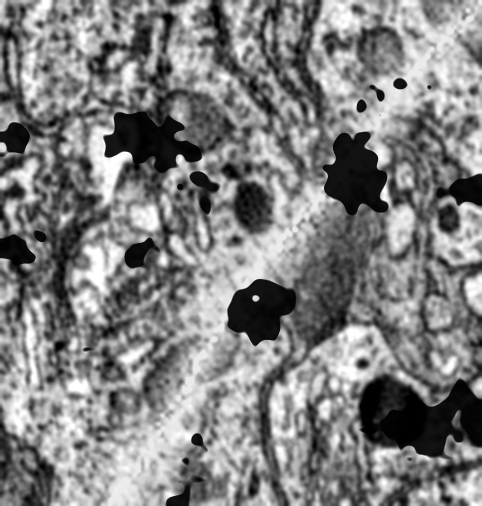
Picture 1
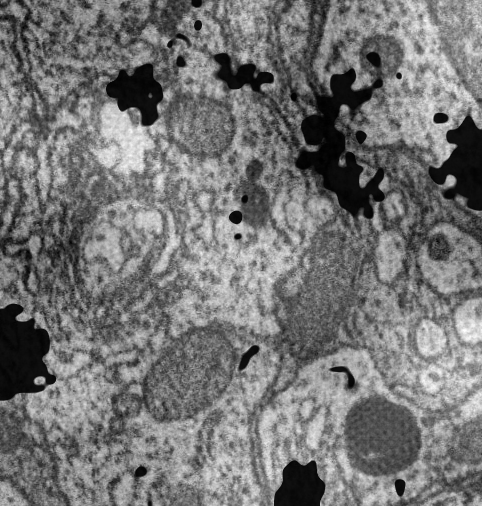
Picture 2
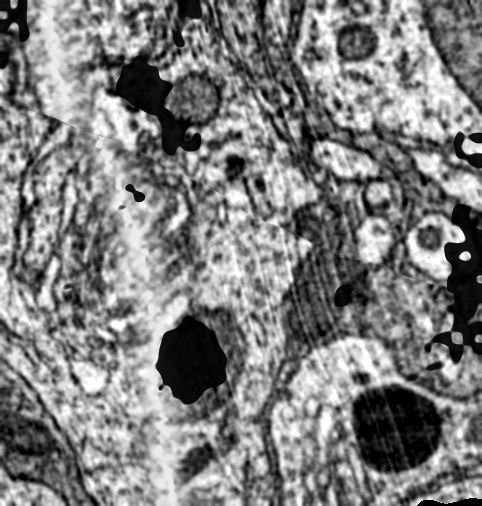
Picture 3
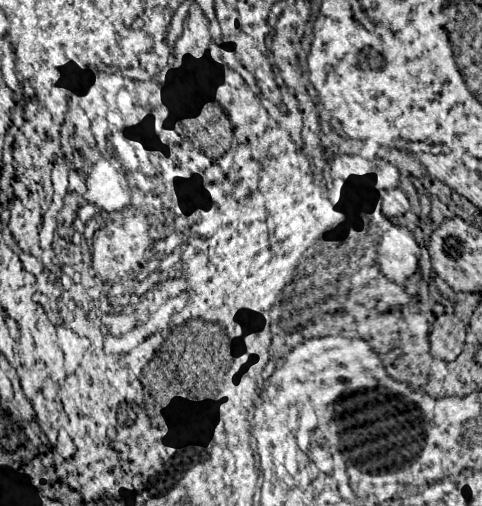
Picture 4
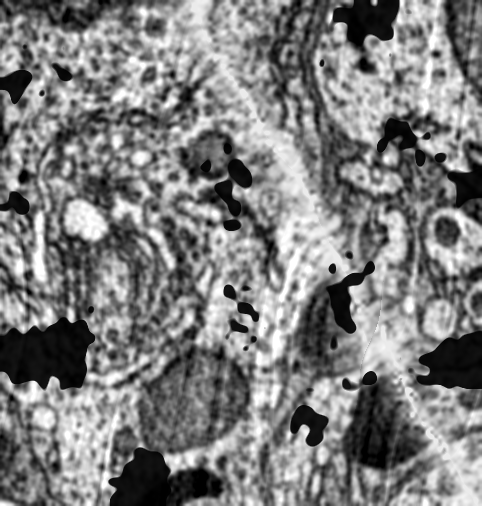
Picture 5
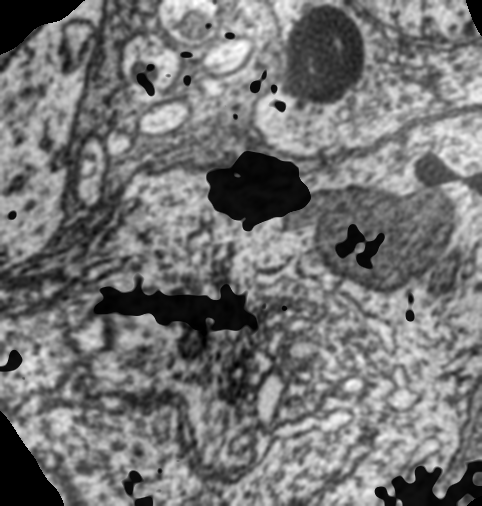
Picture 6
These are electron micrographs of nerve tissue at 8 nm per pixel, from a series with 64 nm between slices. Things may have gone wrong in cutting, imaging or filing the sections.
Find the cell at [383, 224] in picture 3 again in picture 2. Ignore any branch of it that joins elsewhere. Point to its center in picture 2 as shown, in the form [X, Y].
[390, 250]

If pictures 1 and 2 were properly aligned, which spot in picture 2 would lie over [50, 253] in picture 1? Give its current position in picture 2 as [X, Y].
[60, 228]

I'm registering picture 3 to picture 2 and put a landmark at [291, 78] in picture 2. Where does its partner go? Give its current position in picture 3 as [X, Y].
[272, 63]

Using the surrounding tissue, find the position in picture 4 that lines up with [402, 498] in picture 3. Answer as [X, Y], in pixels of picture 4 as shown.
[385, 503]

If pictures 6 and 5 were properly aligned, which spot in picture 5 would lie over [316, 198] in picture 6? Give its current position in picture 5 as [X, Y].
[244, 393]

